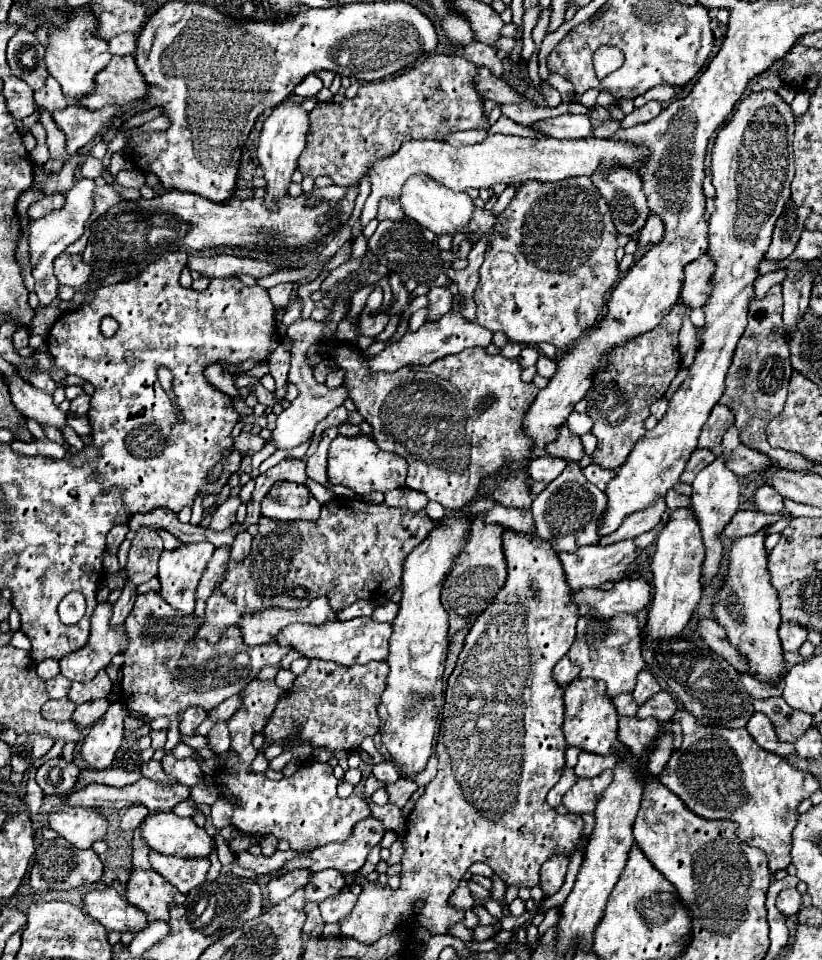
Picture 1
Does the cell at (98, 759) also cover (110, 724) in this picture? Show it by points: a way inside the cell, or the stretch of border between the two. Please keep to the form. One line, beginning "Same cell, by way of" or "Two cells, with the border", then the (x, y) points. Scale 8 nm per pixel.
Same cell, by way of (101, 735)

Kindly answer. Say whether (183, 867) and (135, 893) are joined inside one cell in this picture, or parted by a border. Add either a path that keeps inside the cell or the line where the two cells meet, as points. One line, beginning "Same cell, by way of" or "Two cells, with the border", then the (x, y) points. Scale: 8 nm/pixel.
Two cells, with the border (150, 851), (149, 861), (151, 861), (154, 870), (165, 879), (168, 879), (170, 884), (173, 884), (185, 895)

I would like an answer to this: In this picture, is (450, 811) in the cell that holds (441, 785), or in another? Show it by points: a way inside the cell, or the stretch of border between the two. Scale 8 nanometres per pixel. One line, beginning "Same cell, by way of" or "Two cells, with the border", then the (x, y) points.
Same cell, by way of (456, 797)

